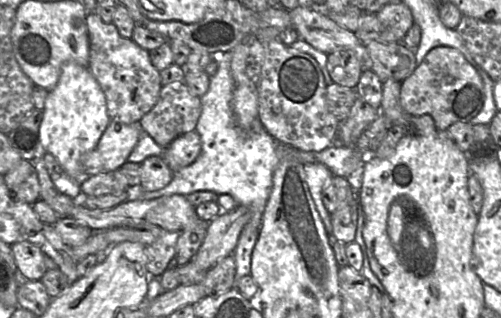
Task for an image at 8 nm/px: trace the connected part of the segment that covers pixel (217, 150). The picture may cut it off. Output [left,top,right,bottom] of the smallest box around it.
[125,52,365,286]

